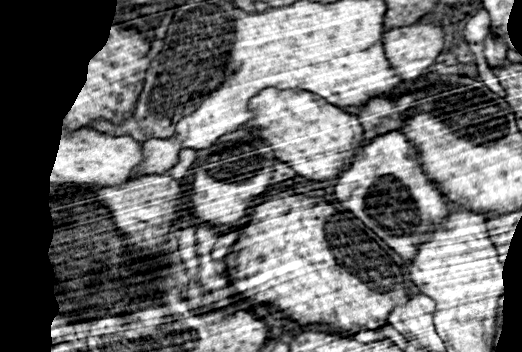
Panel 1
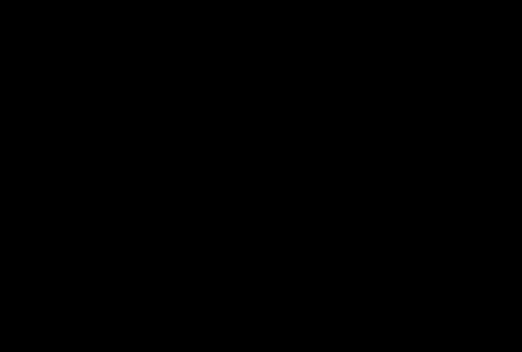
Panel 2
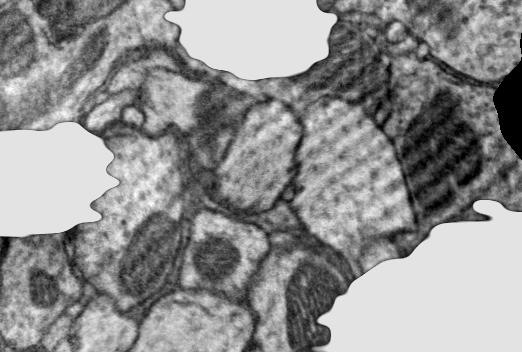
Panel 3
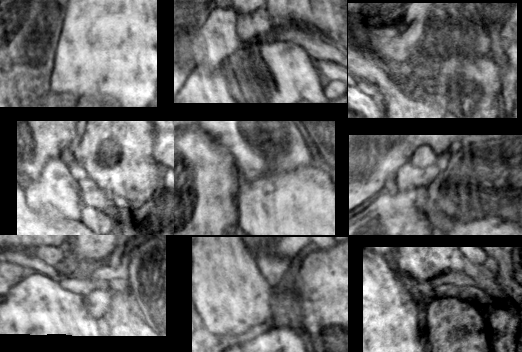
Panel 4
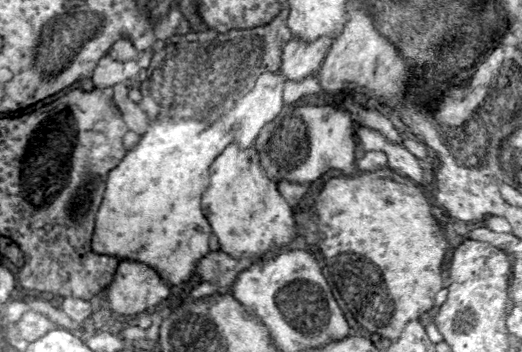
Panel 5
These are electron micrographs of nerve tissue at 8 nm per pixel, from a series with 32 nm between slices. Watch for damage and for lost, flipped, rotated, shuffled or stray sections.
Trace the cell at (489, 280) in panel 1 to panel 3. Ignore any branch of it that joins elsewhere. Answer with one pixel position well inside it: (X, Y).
(198, 331)

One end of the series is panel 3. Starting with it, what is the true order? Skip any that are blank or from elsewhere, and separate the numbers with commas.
3, 4, 5, 1

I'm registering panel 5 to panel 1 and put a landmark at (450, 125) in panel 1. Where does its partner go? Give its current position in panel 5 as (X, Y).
(217, 339)

